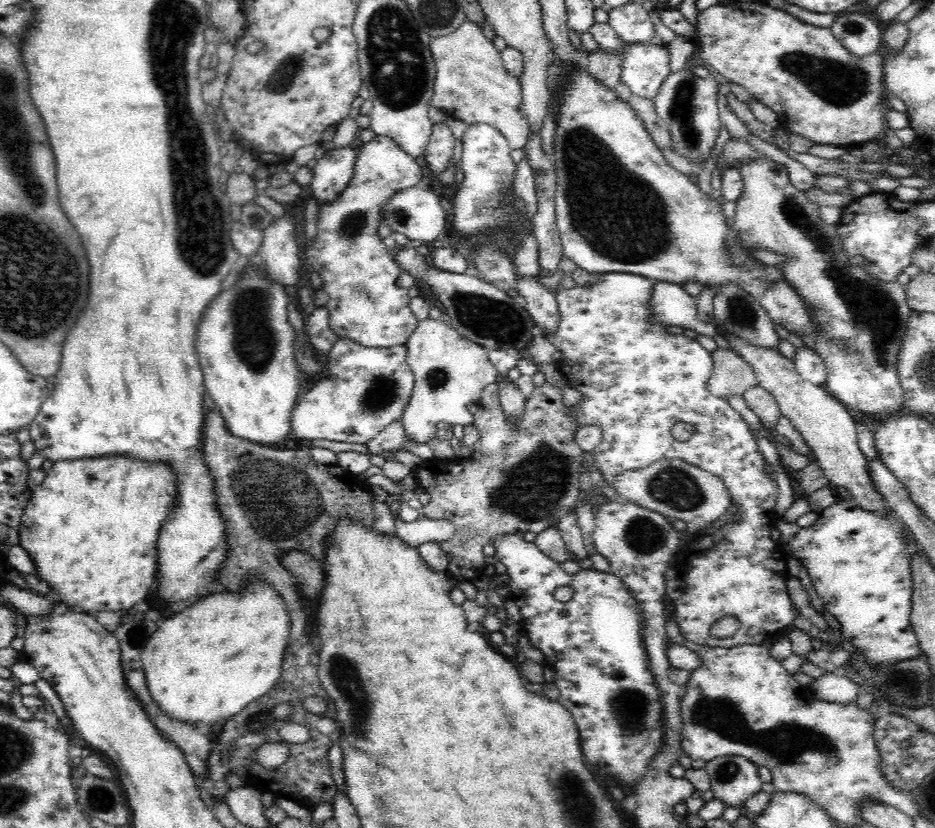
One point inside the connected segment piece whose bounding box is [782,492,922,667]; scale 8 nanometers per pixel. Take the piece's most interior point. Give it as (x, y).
(859, 561)

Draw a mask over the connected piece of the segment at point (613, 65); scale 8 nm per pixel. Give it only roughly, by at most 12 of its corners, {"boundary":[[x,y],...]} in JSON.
{"boundary":[[621,52],[589,53],[585,68],[604,86],[622,77]]}

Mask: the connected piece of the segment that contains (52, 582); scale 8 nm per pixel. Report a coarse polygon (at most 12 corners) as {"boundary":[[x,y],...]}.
{"boundary":[[60,460],[17,532],[84,612],[148,596],[165,462]]}

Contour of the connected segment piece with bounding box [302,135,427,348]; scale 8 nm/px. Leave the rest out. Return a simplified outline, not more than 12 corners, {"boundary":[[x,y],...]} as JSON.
{"boundary":[[376,135],[319,205],[302,255],[330,328],[405,345],[419,320],[378,228],[390,196],[426,180]]}

